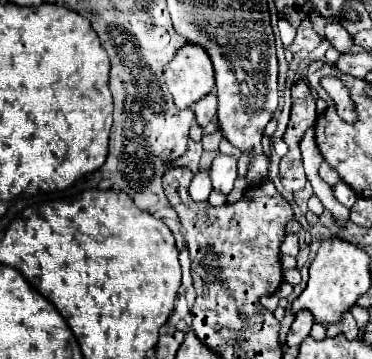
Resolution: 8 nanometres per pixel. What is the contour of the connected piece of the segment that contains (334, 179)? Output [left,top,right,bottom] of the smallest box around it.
[319,161,339,187]

